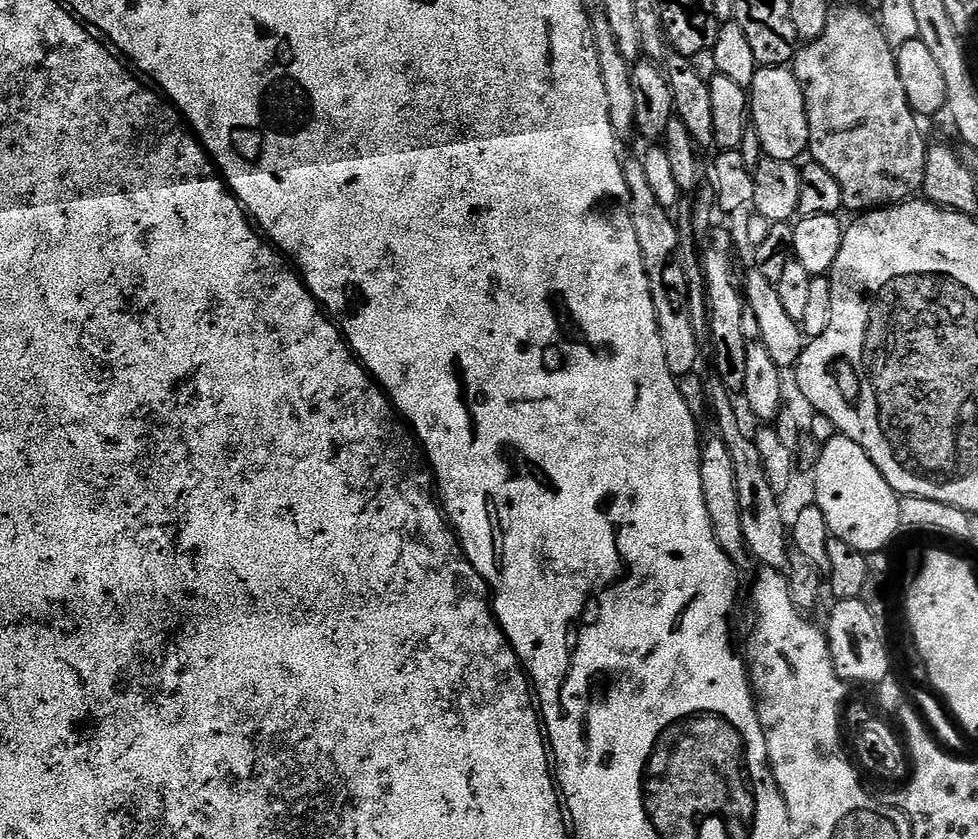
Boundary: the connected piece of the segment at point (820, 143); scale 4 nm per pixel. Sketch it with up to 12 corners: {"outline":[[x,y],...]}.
{"outline":[[867,7],[797,51],[808,152],[847,211],[923,189],[929,145]]}

